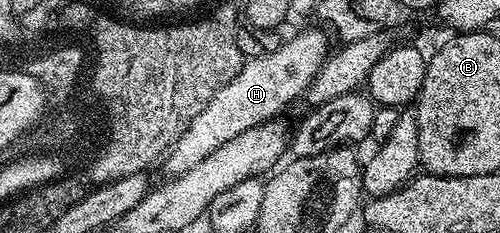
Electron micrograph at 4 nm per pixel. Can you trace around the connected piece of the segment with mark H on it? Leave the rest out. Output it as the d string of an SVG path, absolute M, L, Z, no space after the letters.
M306 29L296 34L291 41L290 38L283 40L282 46L276 51L251 56L243 64L236 79L224 83L224 87L220 87L220 91L208 99L190 126L170 146L164 157L169 176L176 178L184 171L196 167L196 163L208 159L216 147L224 147L228 139L236 139L236 135L252 127L275 120L285 105L292 104L297 97L299 100L328 56L326 37L321 33L323 30L318 29Z

